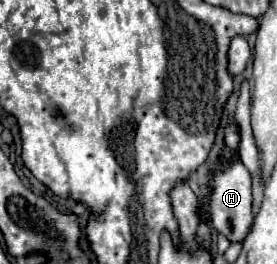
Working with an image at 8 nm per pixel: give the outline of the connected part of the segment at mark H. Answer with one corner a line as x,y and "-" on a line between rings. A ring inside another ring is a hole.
240,156
228,162
228,168
214,172
210,178
210,214
212,224
218,232
228,236
230,242
240,242
246,238
252,224
252,178
244,168

